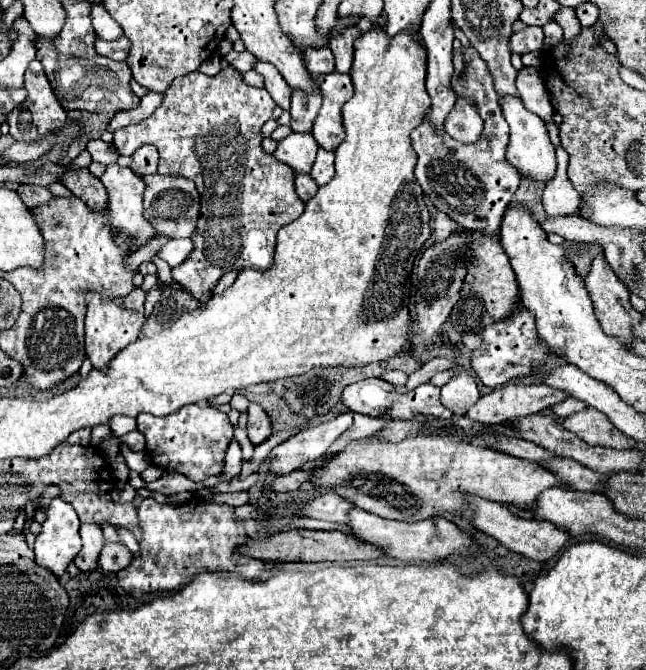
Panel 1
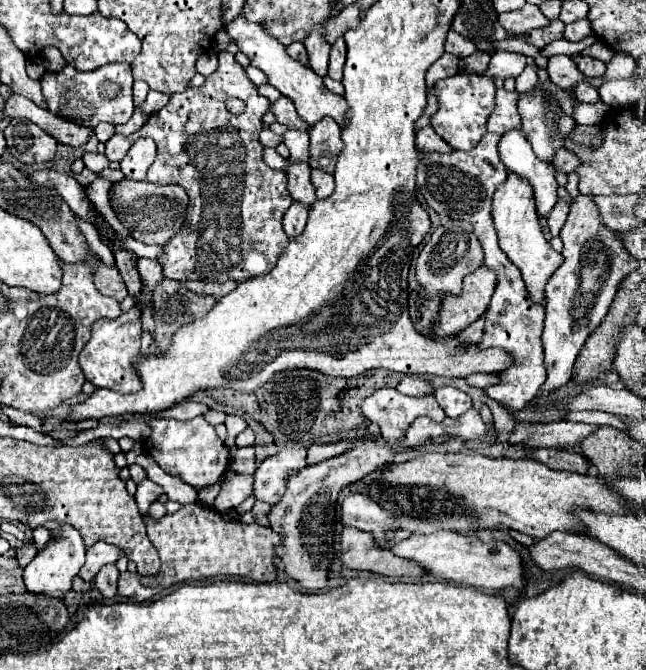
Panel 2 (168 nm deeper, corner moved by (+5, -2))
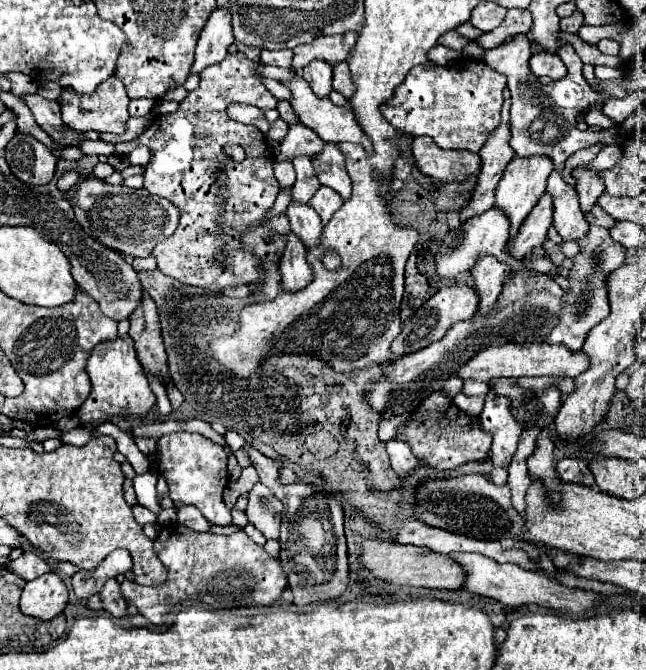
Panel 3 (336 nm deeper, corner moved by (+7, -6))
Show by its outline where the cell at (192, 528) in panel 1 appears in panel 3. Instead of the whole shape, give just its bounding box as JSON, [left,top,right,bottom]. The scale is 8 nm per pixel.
[120,526,288,624]

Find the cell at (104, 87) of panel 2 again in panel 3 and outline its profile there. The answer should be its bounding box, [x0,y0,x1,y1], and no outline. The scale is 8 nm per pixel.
[60,74,128,134]

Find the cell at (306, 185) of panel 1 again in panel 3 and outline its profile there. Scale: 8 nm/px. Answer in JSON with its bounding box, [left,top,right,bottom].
[280,232,312,290]

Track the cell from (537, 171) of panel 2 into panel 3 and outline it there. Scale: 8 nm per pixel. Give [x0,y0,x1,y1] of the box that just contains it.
[508,194,554,258]

